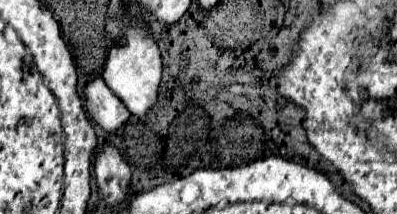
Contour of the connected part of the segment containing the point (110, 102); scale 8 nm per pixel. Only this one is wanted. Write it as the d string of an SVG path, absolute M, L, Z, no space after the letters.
M95 77L85 85L85 107L89 117L93 117L95 123L99 123L107 133L121 127L131 115L101 77Z

